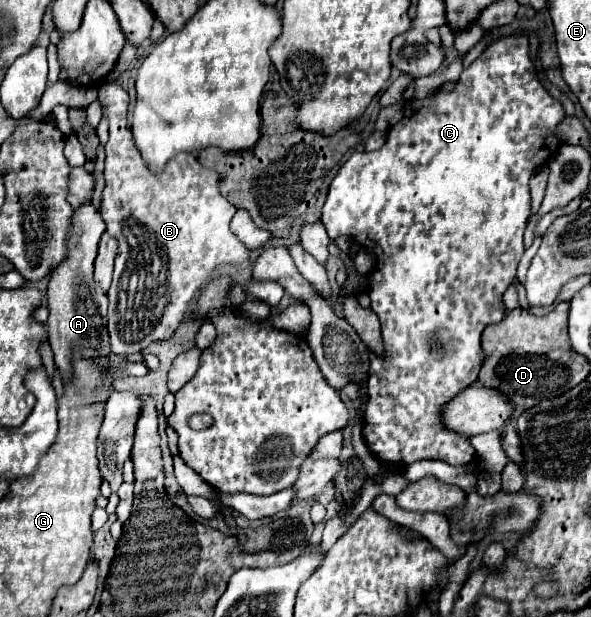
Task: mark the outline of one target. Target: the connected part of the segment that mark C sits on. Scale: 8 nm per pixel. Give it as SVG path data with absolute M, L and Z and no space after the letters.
M525 35L515 37L503 37L495 43L491 43L479 59L475 59L469 67L463 69L459 81L455 83L453 91L437 89L431 97L425 99L411 99L403 107L403 117L397 121L387 135L387 141L381 149L373 153L353 153L349 161L339 169L335 179L331 181L327 201L321 211L321 223L327 229L327 235L331 241L337 237L349 237L357 245L371 251L377 259L377 273L371 273L369 277L369 297L371 297L371 309L377 313L381 321L383 331L383 343L387 357L377 359L371 353L371 367L369 367L369 385L367 395L369 403L365 409L365 425L363 425L363 437L369 445L369 449L383 461L391 461L397 465L409 465L419 459L441 459L451 465L465 465L475 463L475 449L469 443L469 437L455 435L447 431L441 421L441 407L455 397L461 389L471 385L477 379L479 367L483 363L483 351L481 351L481 331L489 323L497 323L505 315L505 305L501 301L501 295L511 285L517 263L525 251L523 245L523 233L531 215L531 193L529 193L529 179L531 175L551 157L551 153L559 147L561 137L557 135L557 125L563 121L565 111L561 103L557 103L545 87L537 79L537 71L533 67L533 61L529 57L529 39Z

